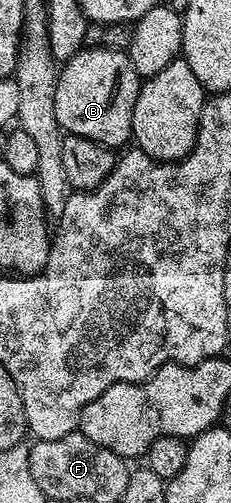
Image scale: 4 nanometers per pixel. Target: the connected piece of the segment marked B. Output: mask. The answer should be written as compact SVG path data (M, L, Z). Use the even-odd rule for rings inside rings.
M83 48L63 62L56 78L54 115L58 115L65 134L90 139L116 151L132 141L134 103L140 94L142 79L134 71L127 52L112 48Z

